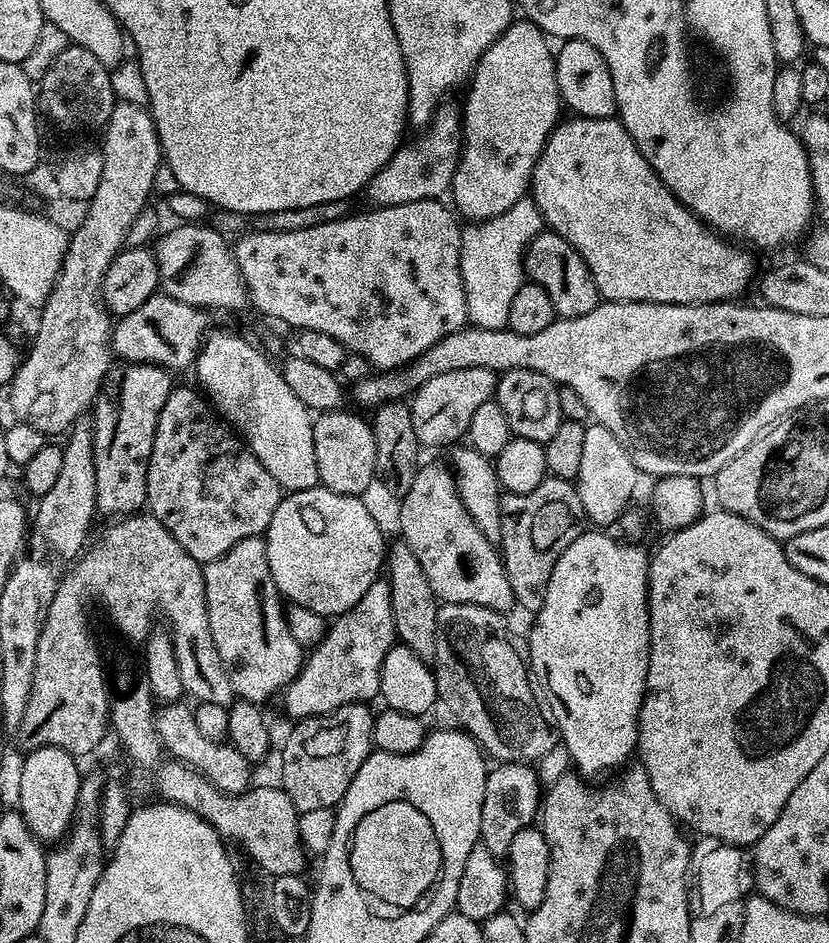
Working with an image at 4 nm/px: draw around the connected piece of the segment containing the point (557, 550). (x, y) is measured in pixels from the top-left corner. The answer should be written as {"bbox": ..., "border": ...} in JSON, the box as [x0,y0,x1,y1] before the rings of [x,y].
{"bbox":[498,475,586,614],"border":[[[549,475],[530,494],[501,495],[502,534],[498,545],[504,561],[506,578],[514,594],[516,604],[524,607],[529,614],[539,612],[546,602],[546,586],[550,574],[554,574],[554,562],[578,538],[586,524],[582,502],[576,493],[573,481]]]}

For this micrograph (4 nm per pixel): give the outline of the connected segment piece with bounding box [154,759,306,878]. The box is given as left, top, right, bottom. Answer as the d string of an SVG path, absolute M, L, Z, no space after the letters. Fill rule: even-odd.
M174 759L157 767L154 788L155 784L160 791L161 801L181 804L186 810L210 822L225 841L237 840L252 855L253 862L262 871L269 872L269 877L298 876L305 871L306 853L298 834L298 813L294 802L290 802L283 788L252 786L241 796L227 796L226 793L219 792L202 773Z

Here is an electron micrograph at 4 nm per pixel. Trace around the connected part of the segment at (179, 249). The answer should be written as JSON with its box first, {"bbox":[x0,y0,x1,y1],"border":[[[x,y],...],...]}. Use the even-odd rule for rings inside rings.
{"bbox":[154,222,250,312],"border":[[[204,222],[177,223],[177,228],[170,229],[154,244],[163,295],[205,310],[222,308],[226,312],[240,312],[244,307],[247,309],[250,301],[235,251],[218,229],[206,225]]]}

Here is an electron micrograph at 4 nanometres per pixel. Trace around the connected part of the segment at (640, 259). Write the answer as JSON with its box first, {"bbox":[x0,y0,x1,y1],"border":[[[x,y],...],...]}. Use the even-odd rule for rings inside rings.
{"bbox":[530,116,757,304],"border":[[[576,116],[571,119],[557,123],[556,128],[548,135],[546,146],[538,158],[536,169],[532,172],[530,198],[538,206],[545,225],[562,238],[566,238],[566,242],[570,242],[570,246],[574,246],[574,250],[578,250],[582,262],[586,262],[586,266],[594,278],[594,286],[598,286],[601,297],[605,301],[641,300],[651,304],[714,304],[732,302],[743,297],[740,295],[747,290],[752,275],[754,275],[753,280],[757,275],[756,264],[752,261],[751,256],[753,253],[747,247],[737,246],[731,239],[713,232],[708,225],[703,224],[697,216],[694,216],[692,211],[661,182],[658,174],[650,166],[650,162],[646,162],[646,158],[638,150],[638,146],[630,138],[630,134],[625,130],[619,119],[586,118],[585,116]]]}

